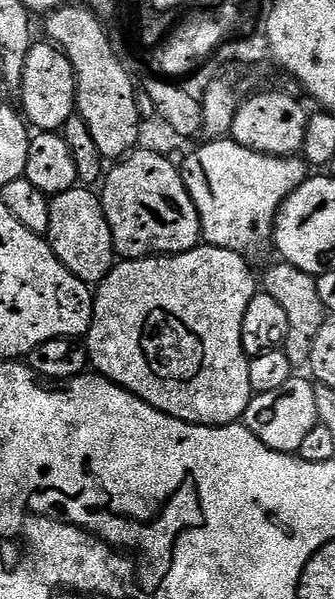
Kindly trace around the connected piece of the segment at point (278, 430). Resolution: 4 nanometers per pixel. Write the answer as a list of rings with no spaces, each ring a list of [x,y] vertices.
[[[294,375],[278,391],[257,393],[246,407],[242,424],[266,447],[279,453],[299,454],[305,436],[318,423],[318,403],[314,399],[316,385],[307,376]]]

